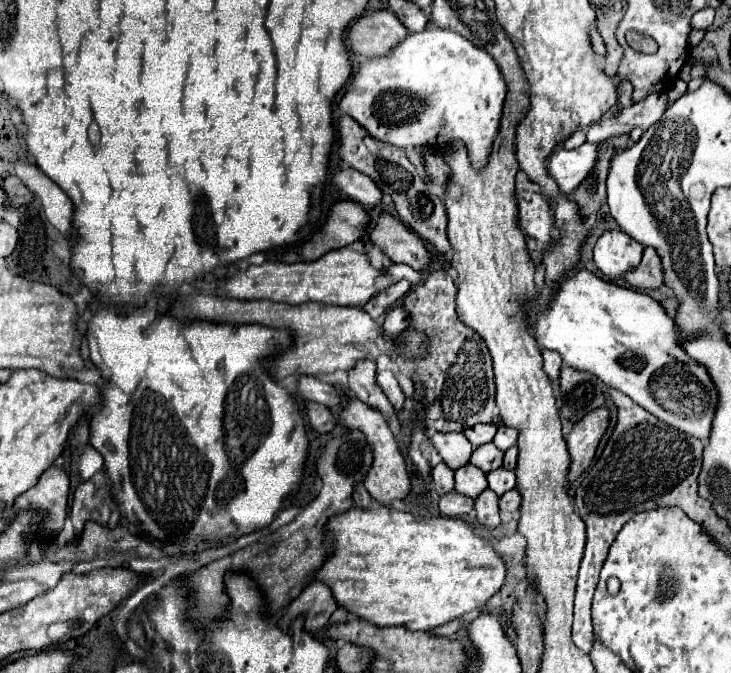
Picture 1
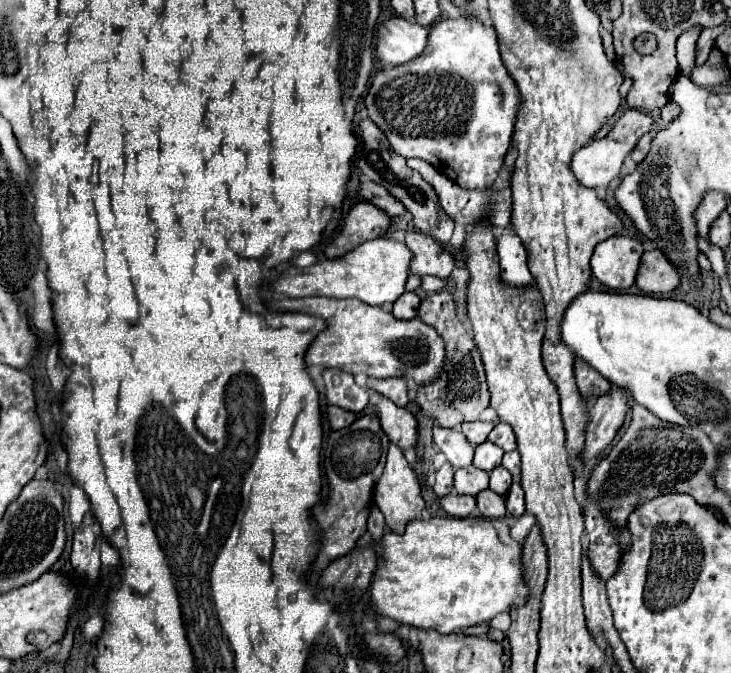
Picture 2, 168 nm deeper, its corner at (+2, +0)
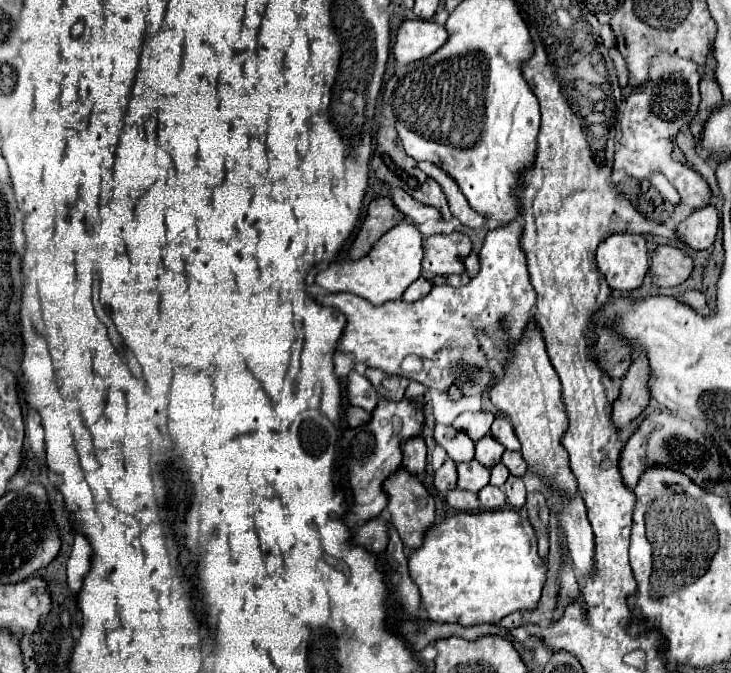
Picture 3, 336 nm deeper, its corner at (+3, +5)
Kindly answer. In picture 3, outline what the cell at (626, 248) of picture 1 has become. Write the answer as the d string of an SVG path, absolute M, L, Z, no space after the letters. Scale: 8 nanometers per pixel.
M615 233L607 237L597 247L597 267L611 289L637 289L649 269L645 237L629 233Z

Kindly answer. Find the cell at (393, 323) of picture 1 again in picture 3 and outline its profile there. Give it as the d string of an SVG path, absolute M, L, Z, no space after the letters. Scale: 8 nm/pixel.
M421 275L415 283L411 283L411 287L407 287L407 291L403 293L403 301L417 301L417 299L421 299L421 297L425 297L431 291L431 287L433 287L433 283L425 275Z

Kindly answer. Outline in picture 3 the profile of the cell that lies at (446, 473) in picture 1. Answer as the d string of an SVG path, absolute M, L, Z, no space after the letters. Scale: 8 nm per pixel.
M447 459L439 471L435 471L435 489L439 493L447 493L457 487L457 465Z

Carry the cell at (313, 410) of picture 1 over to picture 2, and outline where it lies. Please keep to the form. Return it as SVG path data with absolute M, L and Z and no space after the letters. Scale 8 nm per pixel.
M328 406L328 422L332 426L332 430L340 430L340 428L346 428L350 426L358 416L350 410L344 410L344 408L338 408L338 406Z

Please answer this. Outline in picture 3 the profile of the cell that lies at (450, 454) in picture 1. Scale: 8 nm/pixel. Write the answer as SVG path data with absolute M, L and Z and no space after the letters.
M435 425L435 441L447 451L447 455L455 461L455 463L463 463L463 461L471 461L475 455L475 443L469 439L467 433L457 431L455 427L447 427L447 425Z

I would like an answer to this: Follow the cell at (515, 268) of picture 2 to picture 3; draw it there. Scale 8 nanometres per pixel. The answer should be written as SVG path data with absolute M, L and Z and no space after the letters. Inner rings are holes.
M513 219L509 225L501 225L487 233L478 254L480 270L465 287L435 285L429 295L415 303L391 301L383 305L371 305L353 293L315 295L313 299L319 305L335 307L347 317L337 351L351 353L355 363L365 363L367 367L381 369L389 375L405 375L437 391L447 391L447 387L455 383L461 387L465 397L483 393L487 385L491 385L493 375L473 331L485 329L497 343L519 339L535 305L527 257L519 245L521 227L523 223ZM499 321L507 321L507 333L501 333ZM409 353L423 361L423 369L419 373L401 371L399 365Z

